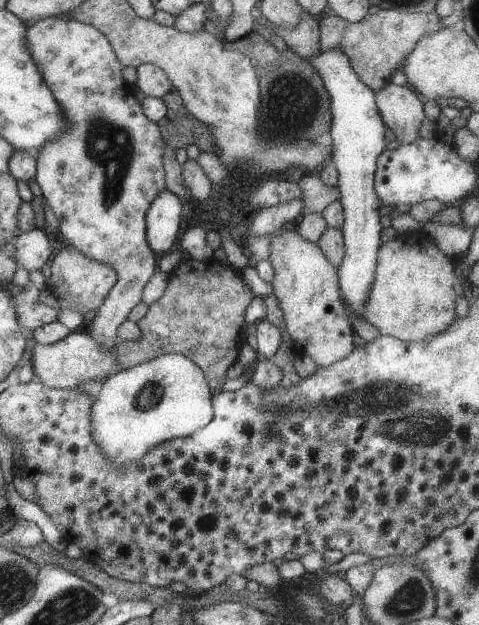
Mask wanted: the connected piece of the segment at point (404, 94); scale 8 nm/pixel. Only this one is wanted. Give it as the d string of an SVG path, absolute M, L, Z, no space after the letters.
M389 82L374 93L374 101L390 138L396 138L400 144L418 138L418 129L425 116L413 91Z

